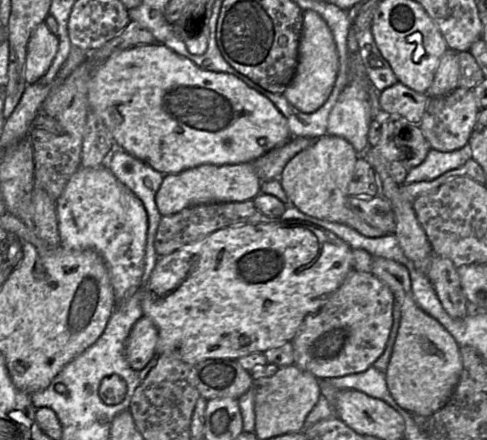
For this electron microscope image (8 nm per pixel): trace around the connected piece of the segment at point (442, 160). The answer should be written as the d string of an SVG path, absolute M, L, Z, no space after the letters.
M469 146L451 152L431 148L421 164L409 169L403 185L434 180L452 169L461 167L470 158Z

